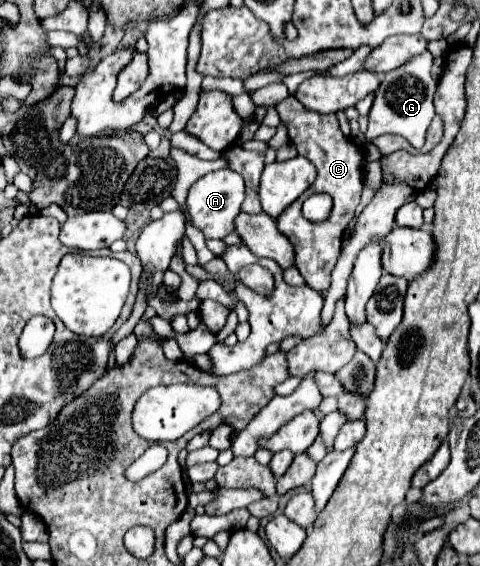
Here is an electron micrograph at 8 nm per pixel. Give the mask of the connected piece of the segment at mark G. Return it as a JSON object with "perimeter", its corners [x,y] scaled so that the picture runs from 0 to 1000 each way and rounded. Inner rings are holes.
{"perimeter":[[[883,92],[867,99],[850,117],[838,117],[833,124],[821,124],[796,134],[792,155],[783,159],[779,184],[767,201],[767,233],[763,233],[767,251],[796,237],[829,237],[846,244],[863,261],[879,261],[888,230],[904,208],[900,170],[908,159],[908,145],[896,131],[900,110],[904,110],[904,99],[896,92]]]}

